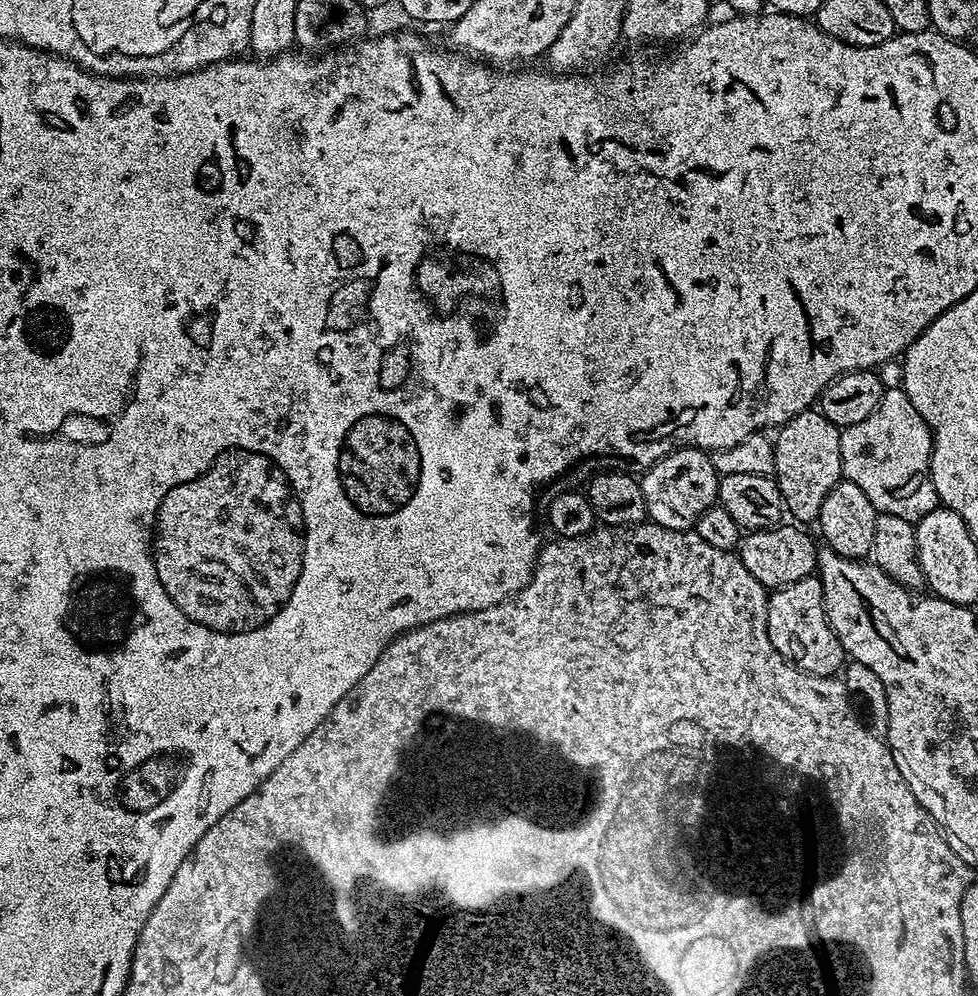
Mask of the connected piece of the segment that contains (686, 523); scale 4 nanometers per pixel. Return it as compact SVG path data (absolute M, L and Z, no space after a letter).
M676 448L658 462L643 469L639 477L642 486L642 498L646 502L647 519L658 526L666 526L666 530L682 530L687 532L695 529L698 518L706 514L706 510L717 503L720 494L721 474L716 472L711 455L702 448Z

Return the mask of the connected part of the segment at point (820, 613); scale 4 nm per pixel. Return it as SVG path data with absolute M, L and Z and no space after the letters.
M813 574L785 588L775 589L768 598L768 637L789 664L812 676L836 676L845 667L846 653L828 621L824 591L819 575Z

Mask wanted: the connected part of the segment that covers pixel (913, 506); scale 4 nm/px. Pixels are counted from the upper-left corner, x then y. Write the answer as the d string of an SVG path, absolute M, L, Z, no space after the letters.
M886 388L882 402L878 402L878 410L874 410L874 414L870 414L870 418L863 422L843 429L840 436L843 479L859 486L866 498L870 498L877 513L915 522L938 507L932 481L932 432L926 426L922 414L914 410L914 402L910 402L903 388Z

